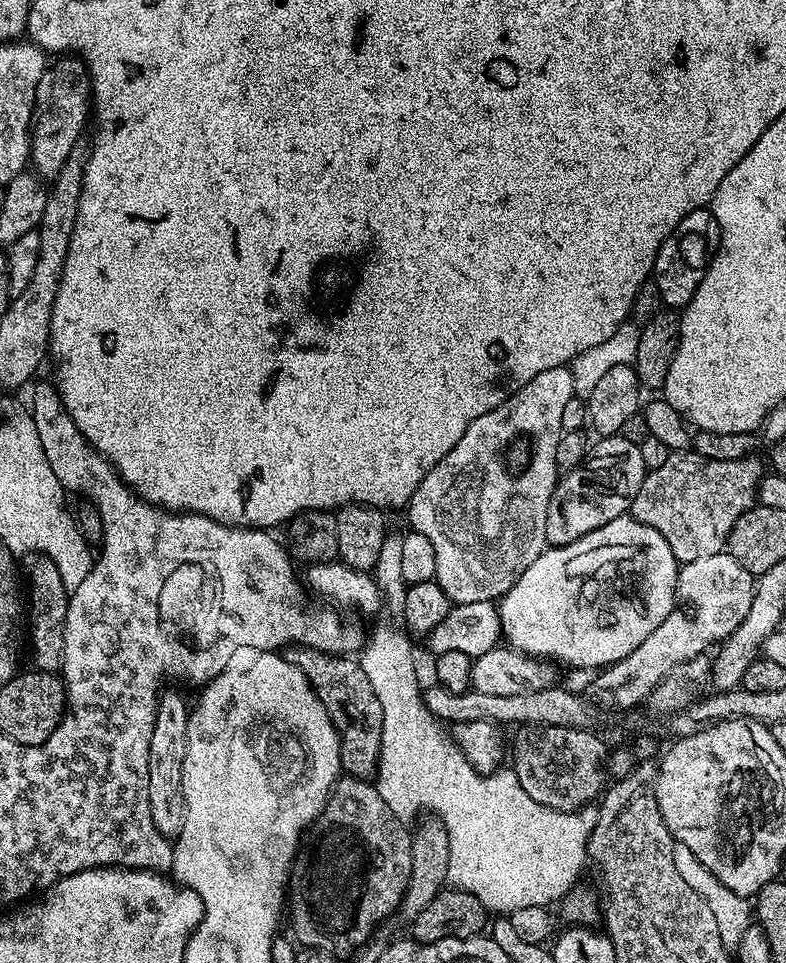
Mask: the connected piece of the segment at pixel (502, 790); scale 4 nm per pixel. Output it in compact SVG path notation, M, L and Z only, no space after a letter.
M407 635L404 636L376 636L369 644L367 641L363 645L358 656L362 670L366 670L366 678L370 678L370 686L374 686L374 694L378 694L378 702L382 704L382 750L380 751L380 765L377 766L374 777L378 794L382 794L382 802L386 802L386 806L390 806L390 810L399 820L412 822L417 819L415 816L419 812L428 812L424 814L431 814L444 825L450 842L447 883L451 887L461 888L464 892L474 894L474 898L478 898L478 902L482 902L482 906L488 909L489 913L511 914L514 910L522 910L522 906L552 906L555 900L556 903L563 901L564 897L577 885L579 880L576 879L579 878L580 871L583 870L584 864L586 865L588 860L588 835L593 832L593 828L597 824L599 809L595 805L589 804L576 811L558 812L546 805L540 805L530 798L530 795L522 790L522 786L519 785L518 778L512 770L506 770L506 772L497 770L487 774L475 772L472 769L472 764L465 758L464 752L453 739L450 739L449 733L447 736L440 729L443 727L438 723L436 717L428 713L428 708L424 705L422 687L420 688L419 682L416 681L416 656L412 653L411 644L413 641Z

